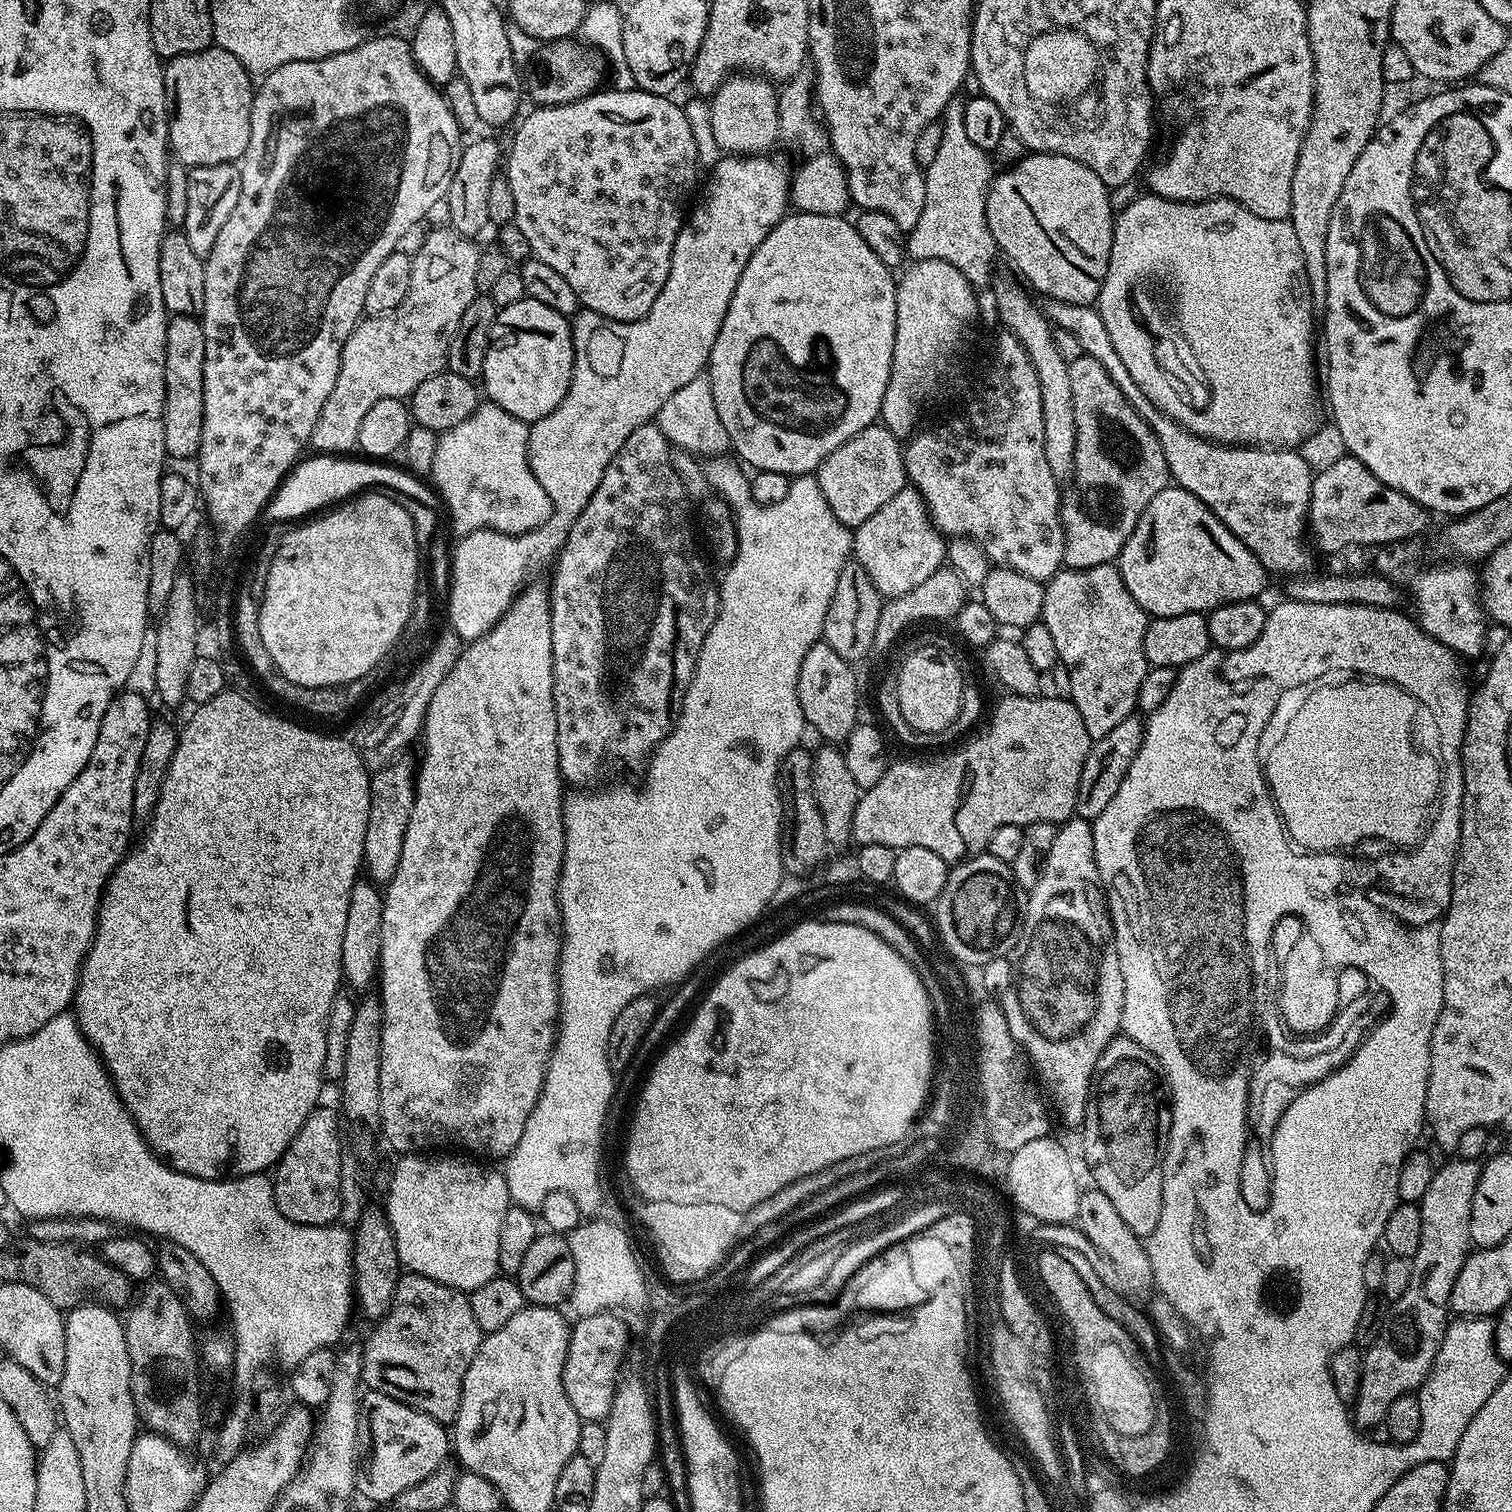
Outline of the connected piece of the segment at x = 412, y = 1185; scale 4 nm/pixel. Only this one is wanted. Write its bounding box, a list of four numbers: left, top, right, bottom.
[386,1154,510,1294]

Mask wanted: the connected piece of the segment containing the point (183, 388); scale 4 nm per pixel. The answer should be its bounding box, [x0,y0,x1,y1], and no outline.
[164,316,206,460]

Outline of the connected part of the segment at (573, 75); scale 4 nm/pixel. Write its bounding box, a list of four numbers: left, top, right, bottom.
[526,39,606,106]

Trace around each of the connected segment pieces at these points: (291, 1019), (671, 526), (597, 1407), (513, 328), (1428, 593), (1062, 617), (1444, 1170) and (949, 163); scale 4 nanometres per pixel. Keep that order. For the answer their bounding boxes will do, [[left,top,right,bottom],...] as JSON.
[[74,690,372,1180],[550,422,720,786],[564,1310,628,1421],[482,298,574,422],[1375,546,1486,657],[1042,563,1150,740],[1350,1158,1481,1430],[906,99,998,290]]

